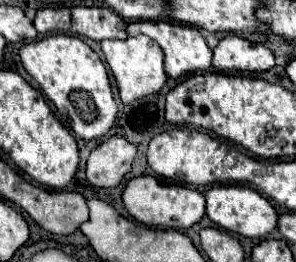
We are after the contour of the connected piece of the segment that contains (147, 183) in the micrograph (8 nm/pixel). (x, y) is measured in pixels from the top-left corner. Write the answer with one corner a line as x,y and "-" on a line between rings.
154,176
132,178
122,192
122,202
132,218
136,218
146,226
156,226
156,228
184,230
200,222
204,216
204,196
198,190
176,184
158,184

